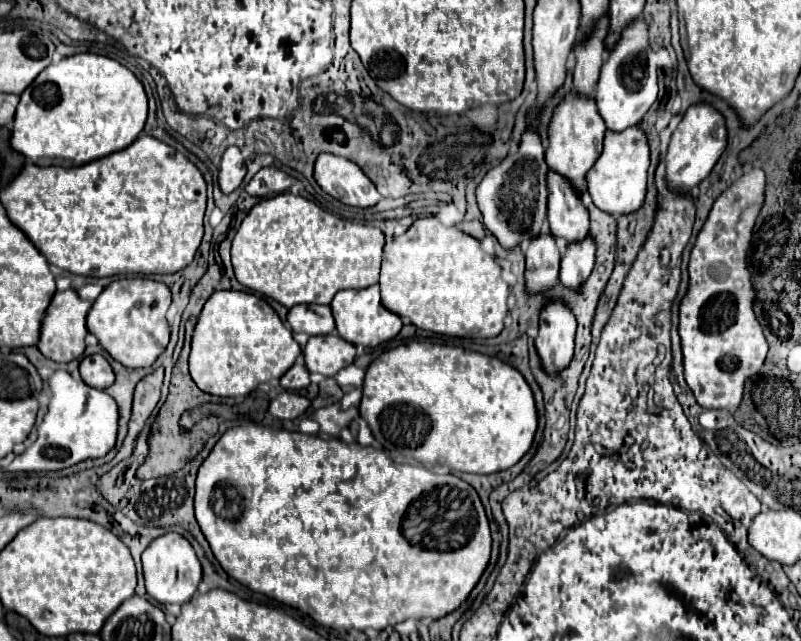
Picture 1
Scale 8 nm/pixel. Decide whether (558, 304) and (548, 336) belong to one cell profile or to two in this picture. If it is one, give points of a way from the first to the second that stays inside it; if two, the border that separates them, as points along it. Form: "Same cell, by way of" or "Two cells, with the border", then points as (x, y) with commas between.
Same cell, by way of (551, 332)

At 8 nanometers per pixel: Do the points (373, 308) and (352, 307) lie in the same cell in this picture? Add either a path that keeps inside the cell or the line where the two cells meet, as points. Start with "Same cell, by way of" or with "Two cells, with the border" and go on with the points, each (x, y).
Same cell, by way of (363, 307)

